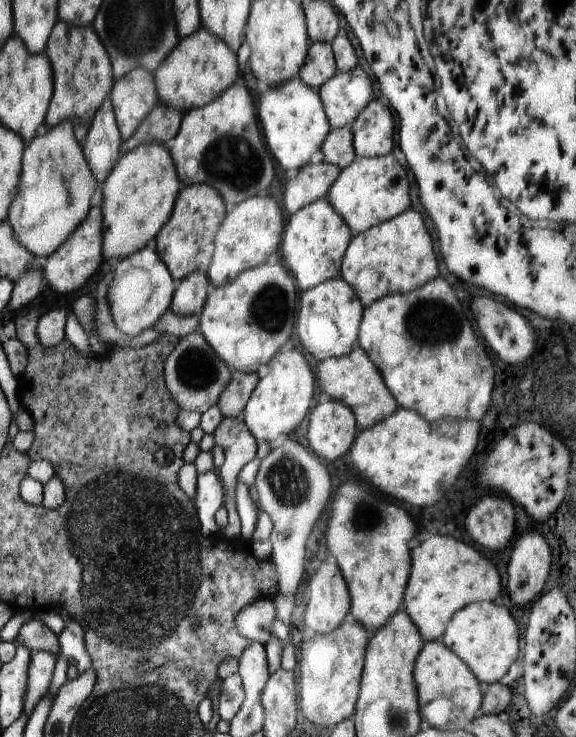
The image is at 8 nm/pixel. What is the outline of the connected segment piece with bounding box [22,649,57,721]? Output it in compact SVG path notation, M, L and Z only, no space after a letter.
M43 650L30 651L30 666L27 672L27 683L24 691L22 715L29 718L40 699L51 690L52 674L57 656Z

